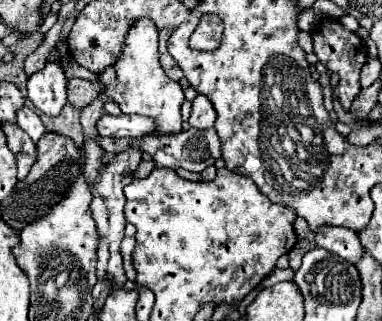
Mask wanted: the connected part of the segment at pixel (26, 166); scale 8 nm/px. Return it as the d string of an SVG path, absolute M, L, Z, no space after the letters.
M18 155L16 159L18 159L18 181L22 181L28 175L30 167L34 165L34 159L28 155Z

